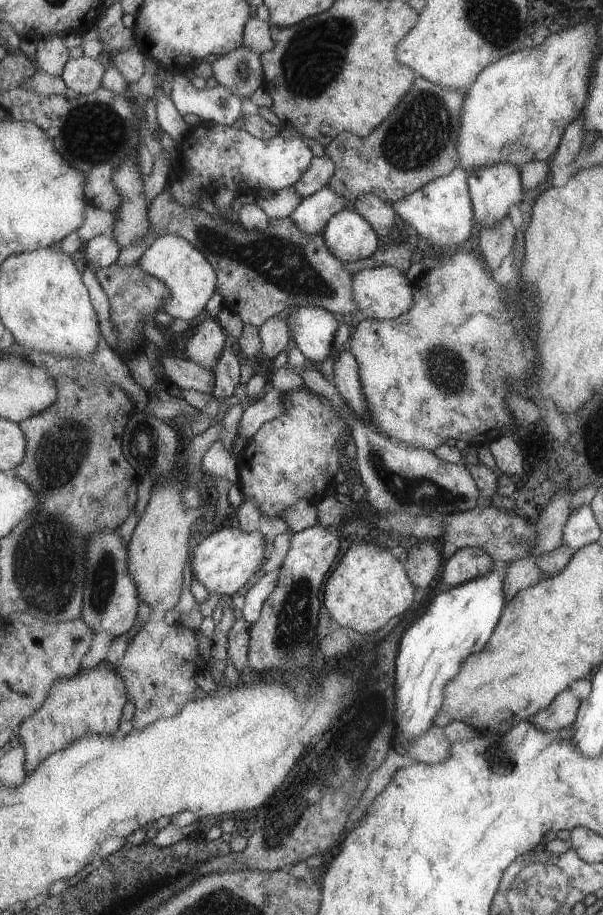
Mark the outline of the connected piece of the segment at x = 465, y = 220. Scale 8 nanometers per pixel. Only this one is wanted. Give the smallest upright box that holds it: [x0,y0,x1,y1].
[392,166,475,248]

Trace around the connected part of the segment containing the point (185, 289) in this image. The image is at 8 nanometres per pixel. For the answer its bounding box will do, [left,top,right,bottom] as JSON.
[138,234,217,321]

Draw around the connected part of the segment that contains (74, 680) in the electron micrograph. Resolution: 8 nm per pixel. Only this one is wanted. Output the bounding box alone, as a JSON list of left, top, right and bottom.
[18,665,127,774]

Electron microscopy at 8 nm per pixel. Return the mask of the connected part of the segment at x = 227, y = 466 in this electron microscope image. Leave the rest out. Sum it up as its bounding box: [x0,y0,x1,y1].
[200,442,237,486]

